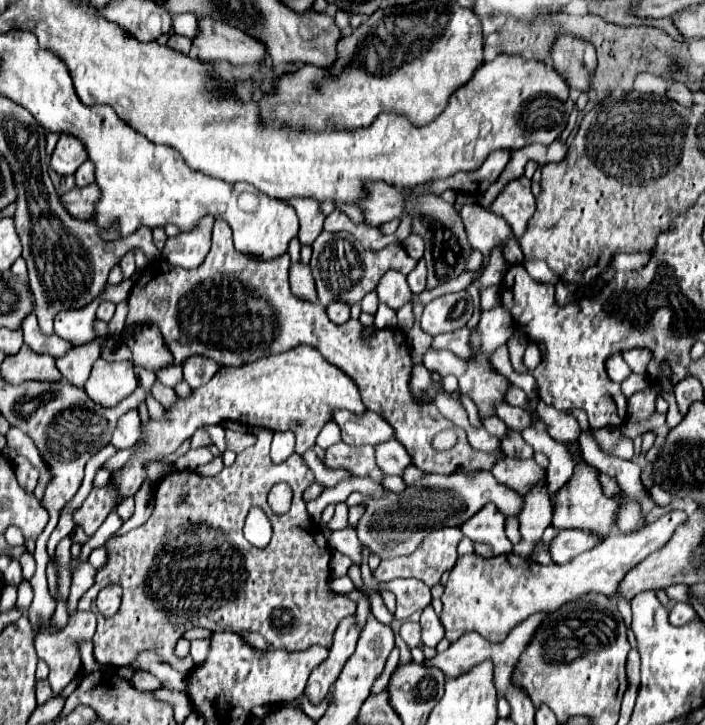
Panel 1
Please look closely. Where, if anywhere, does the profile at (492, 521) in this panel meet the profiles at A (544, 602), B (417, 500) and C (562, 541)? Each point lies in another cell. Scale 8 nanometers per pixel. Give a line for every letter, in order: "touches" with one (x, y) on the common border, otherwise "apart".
A: touches (502, 554)
B: touches (482, 508)
C: apart

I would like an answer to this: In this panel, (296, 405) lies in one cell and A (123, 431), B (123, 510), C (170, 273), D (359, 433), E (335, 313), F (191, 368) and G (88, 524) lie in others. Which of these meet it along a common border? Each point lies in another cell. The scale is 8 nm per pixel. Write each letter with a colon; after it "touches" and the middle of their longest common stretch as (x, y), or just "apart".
A: touches (141, 430)
B: touches (126, 497)
C: touches (320, 354)
D: touches (349, 411)
E: apart
F: touches (208, 381)
G: touches (114, 487)

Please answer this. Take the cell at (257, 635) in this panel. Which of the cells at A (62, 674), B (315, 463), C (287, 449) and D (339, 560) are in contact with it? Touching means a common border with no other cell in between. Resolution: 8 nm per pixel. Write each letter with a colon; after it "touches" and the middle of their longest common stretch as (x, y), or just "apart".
A: touches (95, 619)
B: touches (308, 466)
C: touches (269, 453)
D: touches (329, 562)

